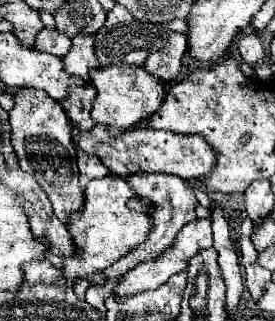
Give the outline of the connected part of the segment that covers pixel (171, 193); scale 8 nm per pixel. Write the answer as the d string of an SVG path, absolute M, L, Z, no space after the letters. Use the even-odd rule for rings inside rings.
M142 174L142 176L128 178L128 182L138 196L144 196L144 198L152 200L154 204L158 204L152 212L154 230L150 230L150 238L146 238L146 242L142 242L142 246L134 246L134 250L130 250L130 254L124 254L118 262L114 262L114 266L108 266L106 270L100 272L108 282L116 282L122 274L126 274L126 270L132 270L136 264L150 262L150 258L156 258L158 254L162 254L162 250L166 250L166 246L170 246L170 242L174 242L174 234L178 234L178 230L182 230L182 226L186 226L186 222L194 222L194 218L196 218L198 200L186 180L182 180L174 174Z

